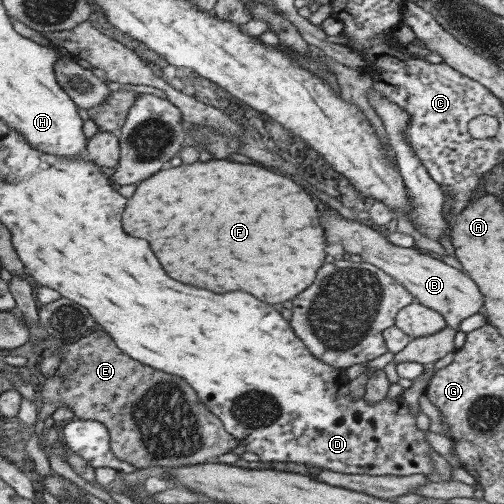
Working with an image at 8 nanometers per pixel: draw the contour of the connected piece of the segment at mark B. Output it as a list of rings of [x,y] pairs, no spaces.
[[[329,206],[323,212],[321,224],[323,232],[327,232],[327,244],[339,244],[351,257],[361,258],[363,262],[382,270],[403,286],[415,302],[438,312],[446,326],[453,330],[459,331],[460,322],[482,308],[482,294],[465,273],[429,255],[423,255],[413,247],[404,248],[389,243],[386,236],[381,235],[370,223],[345,220]]]

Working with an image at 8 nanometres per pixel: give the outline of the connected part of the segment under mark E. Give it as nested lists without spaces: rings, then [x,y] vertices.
[[[104,329],[93,332],[75,343],[65,344],[58,350],[60,364],[54,375],[45,380],[42,389],[41,418],[49,418],[57,408],[67,406],[75,417],[83,420],[98,420],[107,425],[111,433],[111,450],[122,461],[139,468],[157,466],[173,468],[189,464],[205,464],[213,458],[232,453],[241,441],[233,436],[224,422],[202,402],[198,392],[181,376],[145,366],[133,360],[113,342],[111,334]]]

